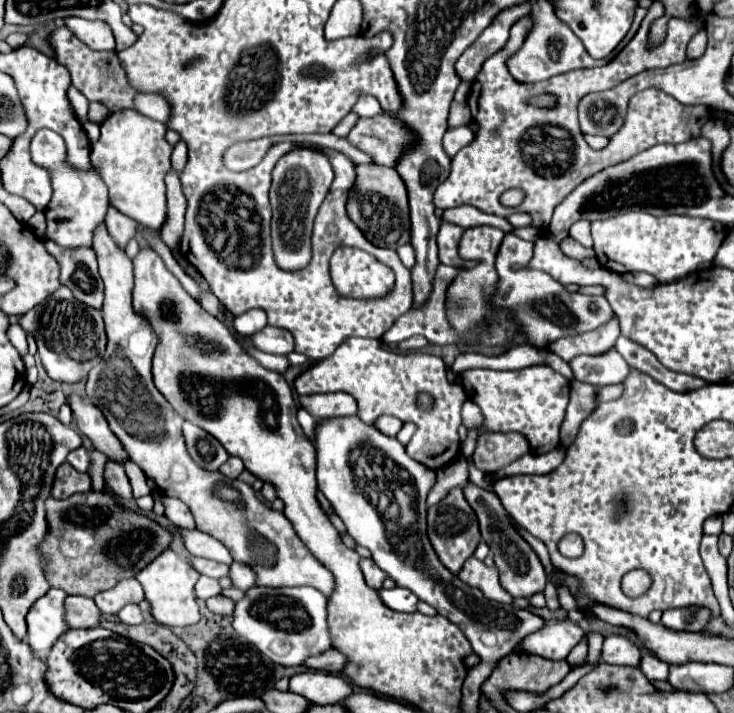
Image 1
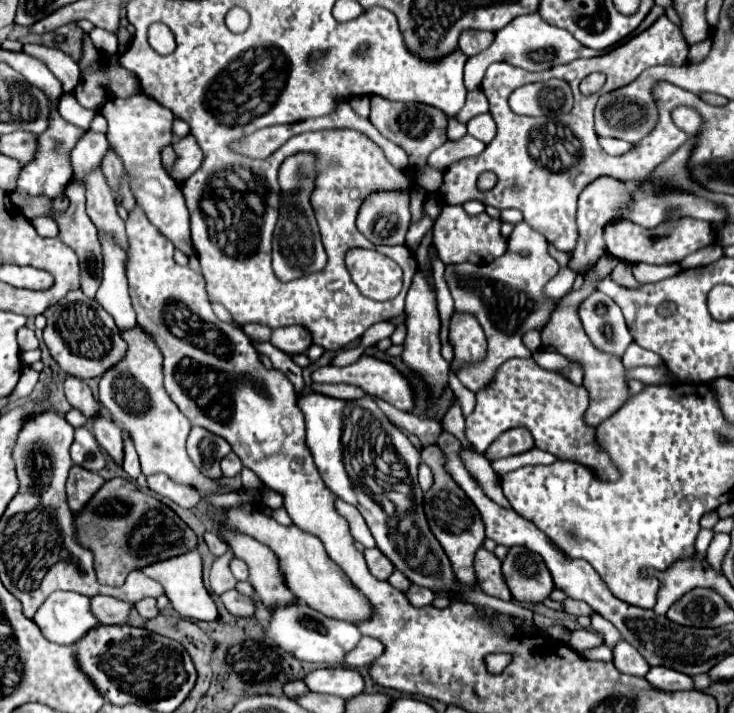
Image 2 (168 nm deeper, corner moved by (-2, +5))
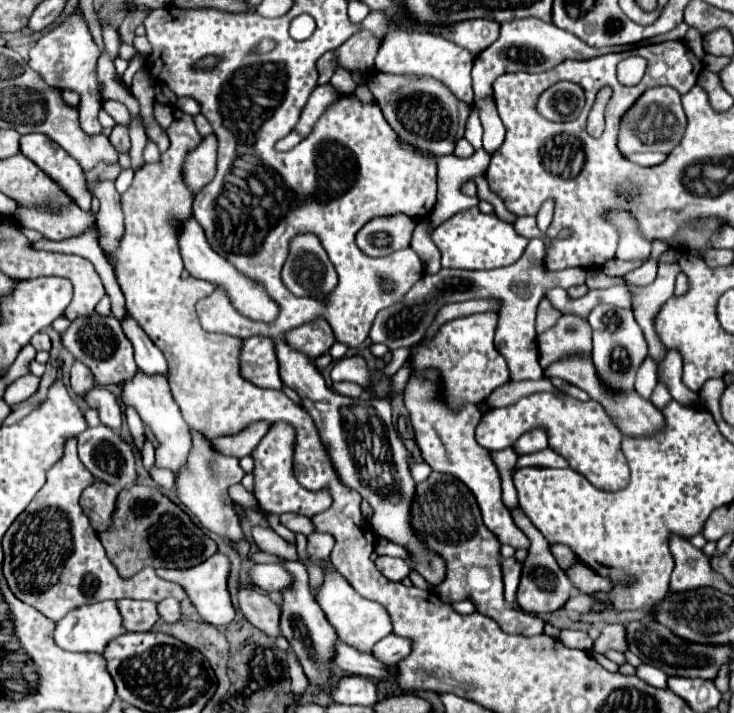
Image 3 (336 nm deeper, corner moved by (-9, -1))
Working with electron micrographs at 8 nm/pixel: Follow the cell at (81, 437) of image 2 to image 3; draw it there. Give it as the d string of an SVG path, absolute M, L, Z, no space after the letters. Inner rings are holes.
M99 425L99 427L83 431L77 439L79 439L79 459L95 479L101 479L101 481L105 481L109 485L115 485L119 489L127 489L127 487L135 485L137 473L135 473L133 447L127 445L119 437L119 433L115 433L113 429L109 429L105 425Z

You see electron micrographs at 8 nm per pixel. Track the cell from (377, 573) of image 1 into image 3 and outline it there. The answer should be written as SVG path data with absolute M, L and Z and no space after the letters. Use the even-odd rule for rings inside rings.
M377 557L375 565L391 581L403 581L411 573L409 563L405 559L399 559L399 557Z

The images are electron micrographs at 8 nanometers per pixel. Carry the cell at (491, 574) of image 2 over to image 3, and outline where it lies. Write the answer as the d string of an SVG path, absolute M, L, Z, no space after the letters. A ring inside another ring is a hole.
M513 557L501 559L501 571L503 571L503 583L505 583L505 601L515 603L515 591L517 591L517 585L519 585L521 565Z

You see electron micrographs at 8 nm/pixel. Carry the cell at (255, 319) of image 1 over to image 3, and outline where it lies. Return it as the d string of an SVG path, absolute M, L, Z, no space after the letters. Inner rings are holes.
M249 337L243 341L241 373L257 387L281 389L275 345L269 337Z

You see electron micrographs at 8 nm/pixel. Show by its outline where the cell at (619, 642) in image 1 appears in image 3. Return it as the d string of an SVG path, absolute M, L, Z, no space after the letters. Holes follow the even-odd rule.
M641 663L637 667L637 675L639 675L639 679L643 679L645 683L649 683L653 687L661 687L661 689L667 687L667 675L661 669L655 669L653 665Z

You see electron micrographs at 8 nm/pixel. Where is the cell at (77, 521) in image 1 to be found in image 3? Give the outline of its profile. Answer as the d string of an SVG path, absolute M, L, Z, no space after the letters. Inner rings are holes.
M133 485L119 493L111 529L101 533L99 539L107 551L109 561L123 579L133 577L145 567L187 569L203 563L217 551L215 541L207 537L201 527L191 523L189 515L181 507L177 507L157 489L145 485Z

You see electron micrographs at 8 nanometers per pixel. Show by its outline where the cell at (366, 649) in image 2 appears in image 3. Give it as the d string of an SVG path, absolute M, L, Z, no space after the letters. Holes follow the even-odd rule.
M399 635L383 637L373 649L373 657L379 657L379 661L387 663L389 667L395 667L409 653L411 653L411 641Z

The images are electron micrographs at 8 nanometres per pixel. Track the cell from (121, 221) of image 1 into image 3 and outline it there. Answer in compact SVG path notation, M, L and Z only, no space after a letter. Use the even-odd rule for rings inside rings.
M115 125L111 135L109 135L109 141L117 149L117 153L127 153L129 151L129 131L125 127Z

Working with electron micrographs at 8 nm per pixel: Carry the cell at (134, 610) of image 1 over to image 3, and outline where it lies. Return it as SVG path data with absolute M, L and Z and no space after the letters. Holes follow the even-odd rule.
M163 599L161 603L157 603L157 613L163 621L167 623L173 623L173 621L179 621L181 619L181 607L179 607L179 601L177 599Z

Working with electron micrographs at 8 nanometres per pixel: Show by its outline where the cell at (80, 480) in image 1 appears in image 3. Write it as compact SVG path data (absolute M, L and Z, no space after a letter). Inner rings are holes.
M95 481L81 493L83 513L89 517L97 533L109 529L111 513L115 509L115 499L117 499L117 489L103 481Z

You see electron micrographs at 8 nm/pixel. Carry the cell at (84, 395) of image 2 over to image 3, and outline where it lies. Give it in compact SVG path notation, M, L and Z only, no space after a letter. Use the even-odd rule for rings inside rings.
M75 361L71 367L71 389L79 397L83 397L83 393L87 393L87 389L93 389L93 387L95 387L95 381L93 381L91 371L83 363Z

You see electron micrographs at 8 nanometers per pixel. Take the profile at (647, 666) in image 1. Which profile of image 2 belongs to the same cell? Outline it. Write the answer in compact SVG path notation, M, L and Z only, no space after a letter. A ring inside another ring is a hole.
M652 667L650 673L646 675L646 679L662 691L692 691L692 689L696 689L694 679L690 675L672 671L668 667Z

